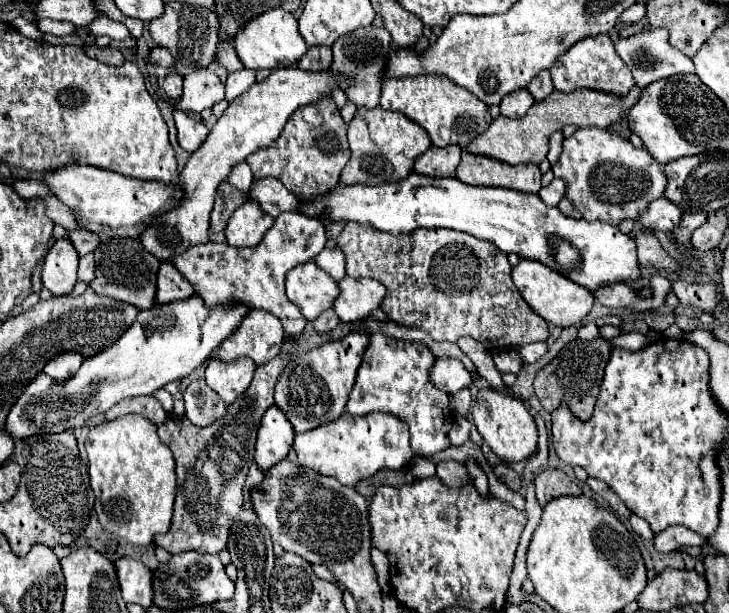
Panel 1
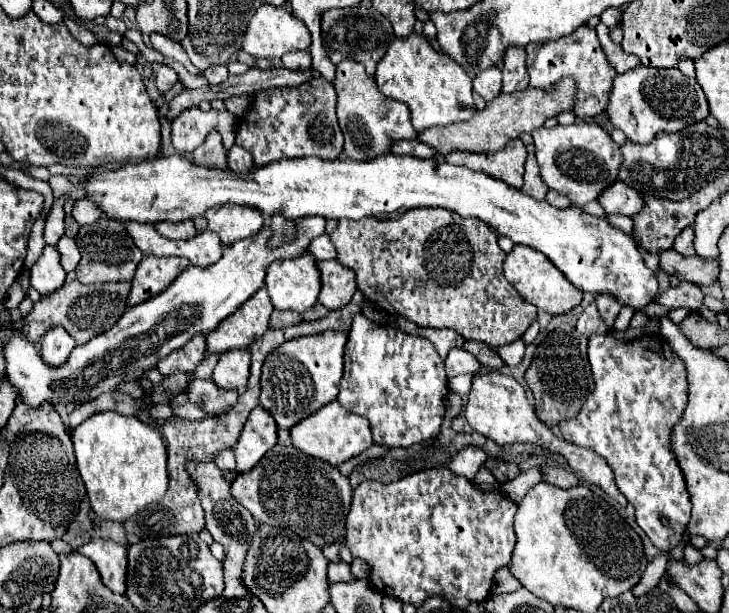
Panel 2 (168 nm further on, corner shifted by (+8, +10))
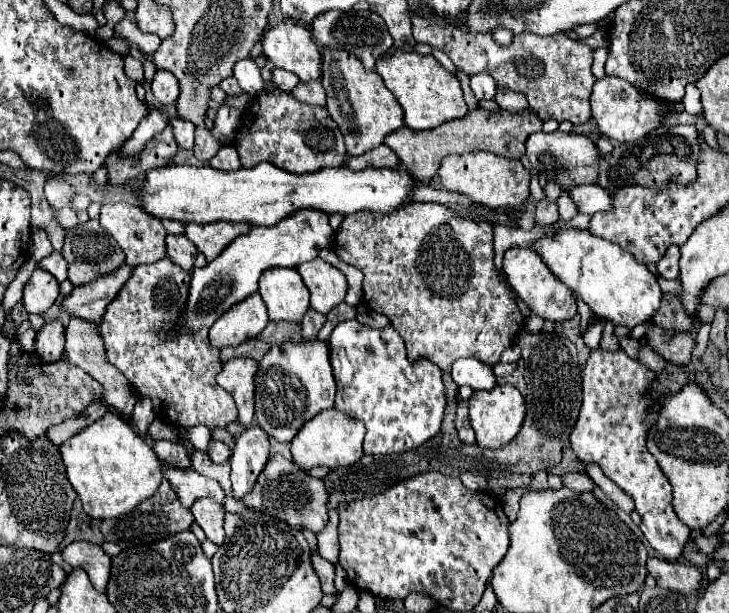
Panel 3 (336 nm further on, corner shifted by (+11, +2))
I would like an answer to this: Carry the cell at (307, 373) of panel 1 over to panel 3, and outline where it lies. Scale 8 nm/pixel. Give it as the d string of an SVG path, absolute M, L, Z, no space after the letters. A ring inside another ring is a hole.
M317 339L317 341L271 345L271 349L263 355L263 359L257 365L259 369L255 375L255 421L263 431L267 431L269 437L275 437L277 441L291 441L305 421L333 407L337 385L331 369L331 353L327 341Z

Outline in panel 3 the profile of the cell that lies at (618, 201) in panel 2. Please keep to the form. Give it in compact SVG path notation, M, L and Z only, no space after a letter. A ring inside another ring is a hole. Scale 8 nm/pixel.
M579 185L579 189L573 189L569 197L577 205L577 209L587 215L613 211L613 195L599 185Z

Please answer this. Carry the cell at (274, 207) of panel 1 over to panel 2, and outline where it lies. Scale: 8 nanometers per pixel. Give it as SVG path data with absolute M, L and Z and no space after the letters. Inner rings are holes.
M232 145L232 149L228 151L228 167L236 173L248 173L254 167L252 155L246 149Z

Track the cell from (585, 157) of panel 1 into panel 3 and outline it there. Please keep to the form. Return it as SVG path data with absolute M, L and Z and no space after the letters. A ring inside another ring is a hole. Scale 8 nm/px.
M539 131L529 135L525 147L527 147L527 159L537 169L537 173L547 181L549 179L555 181L563 193L569 193L577 185L597 183L601 151L589 137L577 135L577 133L563 133L563 131L553 131L553 133Z

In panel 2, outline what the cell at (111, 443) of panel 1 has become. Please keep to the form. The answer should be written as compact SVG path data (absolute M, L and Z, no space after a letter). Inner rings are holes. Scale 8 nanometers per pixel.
M104 411L86 419L80 427L74 427L70 437L74 443L76 467L96 515L124 521L148 503L162 501L168 487L166 443L152 425L146 425L136 417Z

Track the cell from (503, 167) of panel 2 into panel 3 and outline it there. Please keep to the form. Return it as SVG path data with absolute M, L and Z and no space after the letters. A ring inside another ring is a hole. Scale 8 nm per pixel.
M487 151L445 157L441 161L439 181L445 189L459 191L471 197L475 203L487 205L491 209L517 207L529 195L529 171L523 167L523 163L519 159L507 159L507 157L487 153Z

